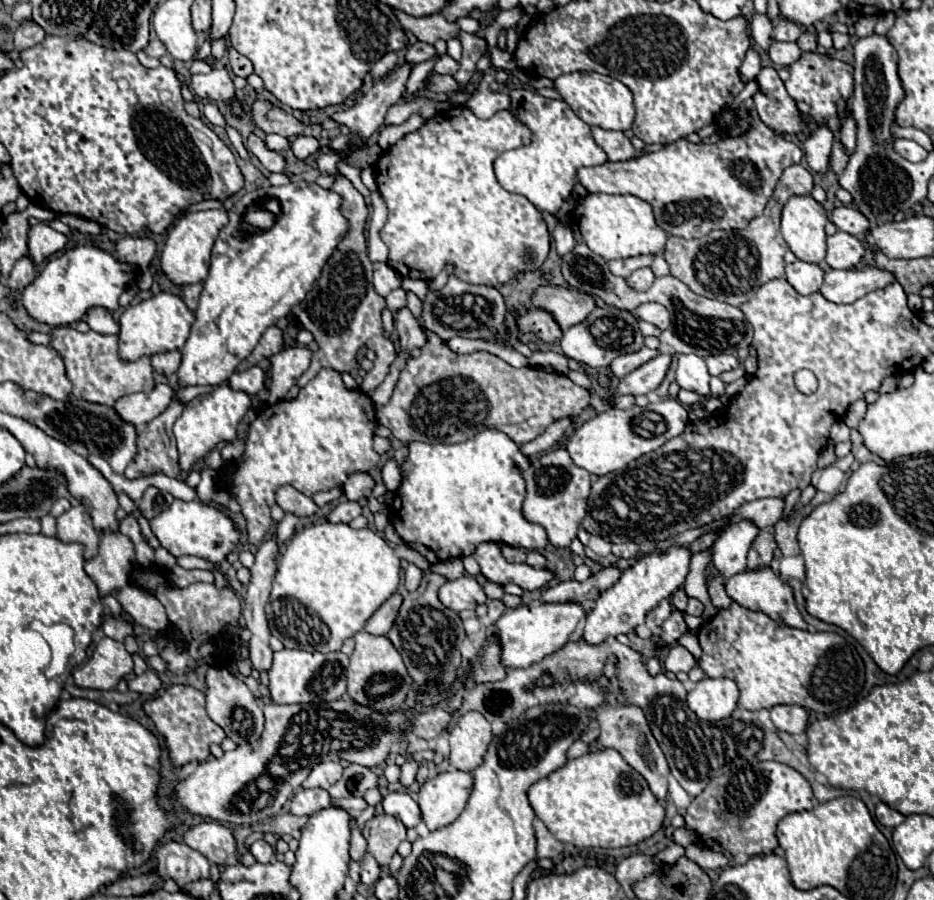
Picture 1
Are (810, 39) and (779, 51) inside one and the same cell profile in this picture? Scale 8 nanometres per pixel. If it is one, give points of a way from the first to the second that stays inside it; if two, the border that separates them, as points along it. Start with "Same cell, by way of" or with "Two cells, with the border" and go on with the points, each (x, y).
Two cells, with the border (797, 42), (798, 46), (802, 49), (803, 53)

